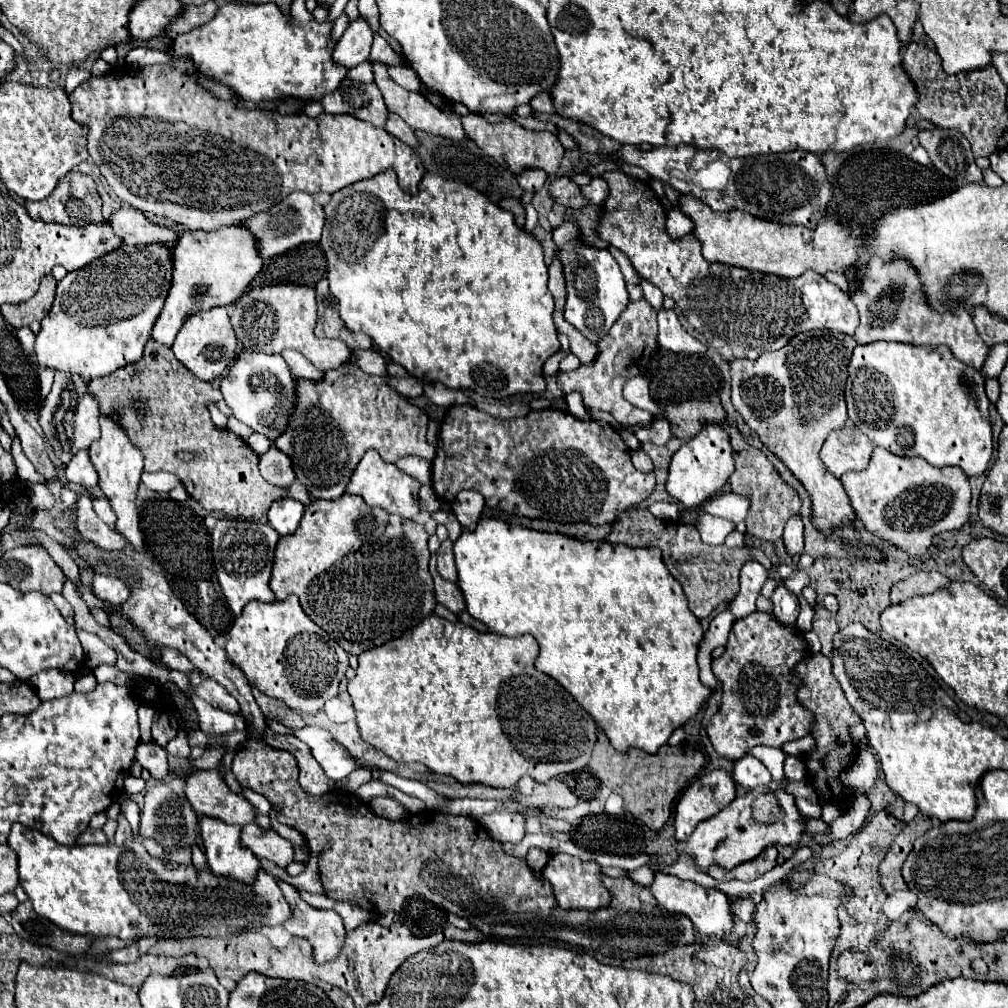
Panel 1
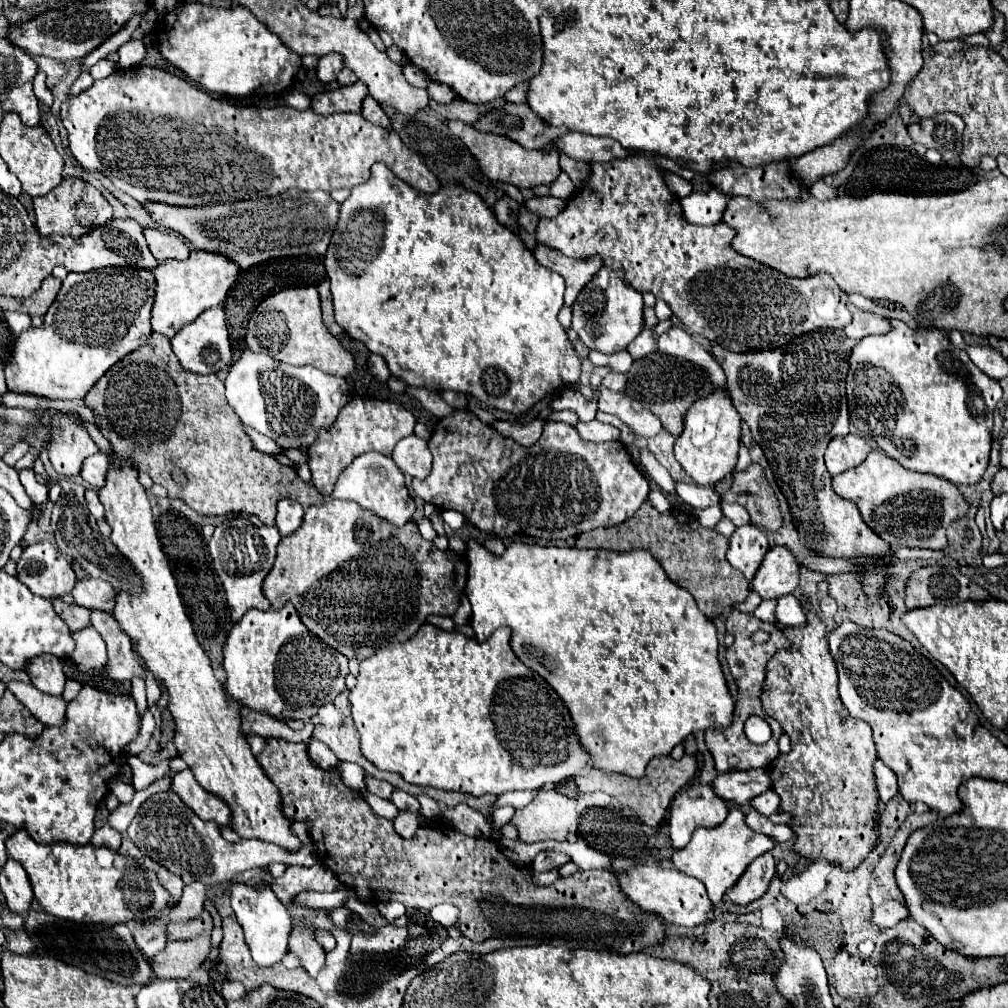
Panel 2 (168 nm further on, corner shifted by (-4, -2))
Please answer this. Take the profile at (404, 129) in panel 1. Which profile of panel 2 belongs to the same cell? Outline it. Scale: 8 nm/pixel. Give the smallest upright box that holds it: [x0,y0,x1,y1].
[362,95,390,127]

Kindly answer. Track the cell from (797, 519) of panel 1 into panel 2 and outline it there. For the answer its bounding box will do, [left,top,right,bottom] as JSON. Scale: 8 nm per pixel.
[750,547,800,599]

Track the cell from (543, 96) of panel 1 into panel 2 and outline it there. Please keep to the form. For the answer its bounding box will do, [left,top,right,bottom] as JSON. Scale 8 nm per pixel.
[504,81,526,103]

